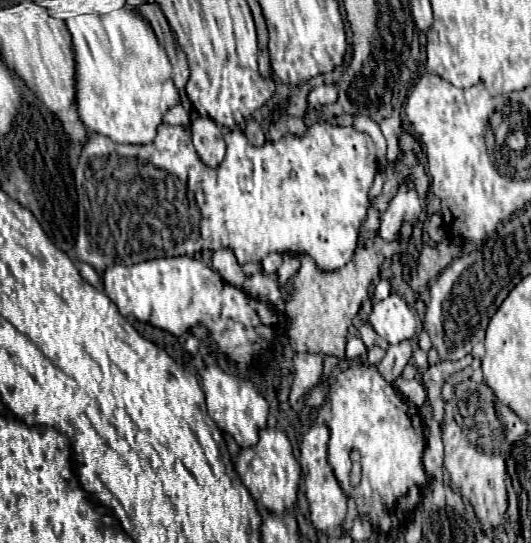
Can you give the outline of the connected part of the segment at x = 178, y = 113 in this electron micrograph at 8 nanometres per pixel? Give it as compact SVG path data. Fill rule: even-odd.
M177 102L177 106L173 106L173 108L169 108L167 112L165 112L165 118L163 118L163 122L173 122L173 124L179 124L179 126L185 126L187 130L189 130L189 114L185 112L185 108L181 106L181 102Z

